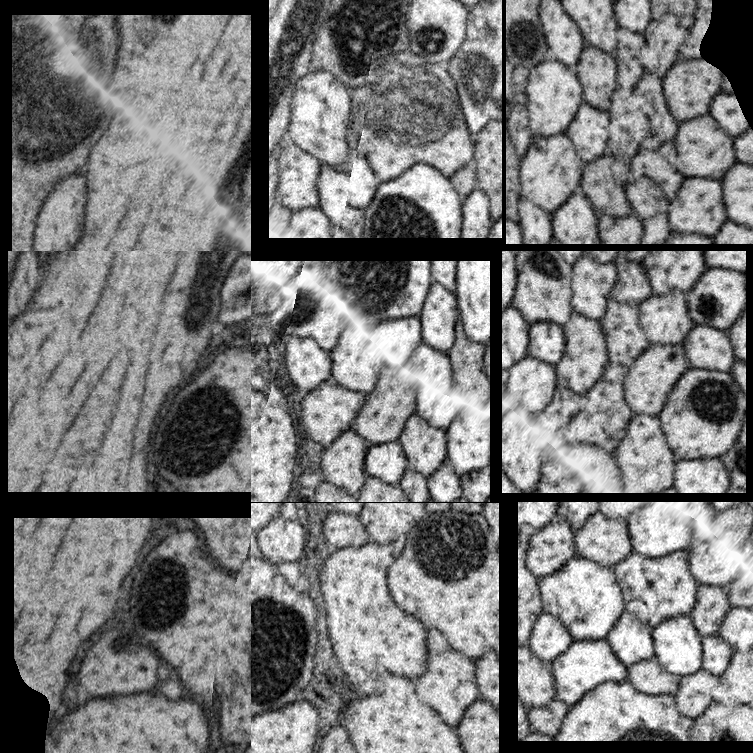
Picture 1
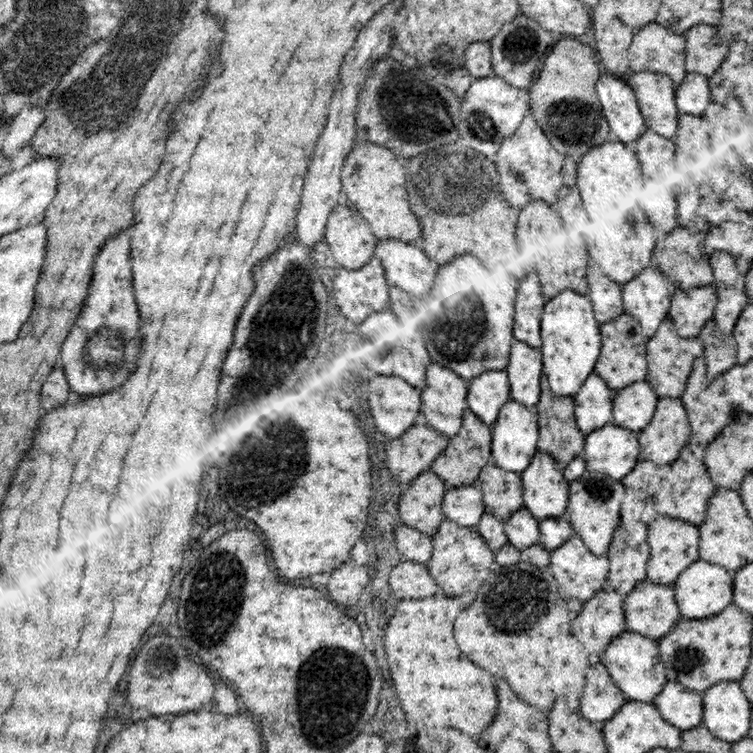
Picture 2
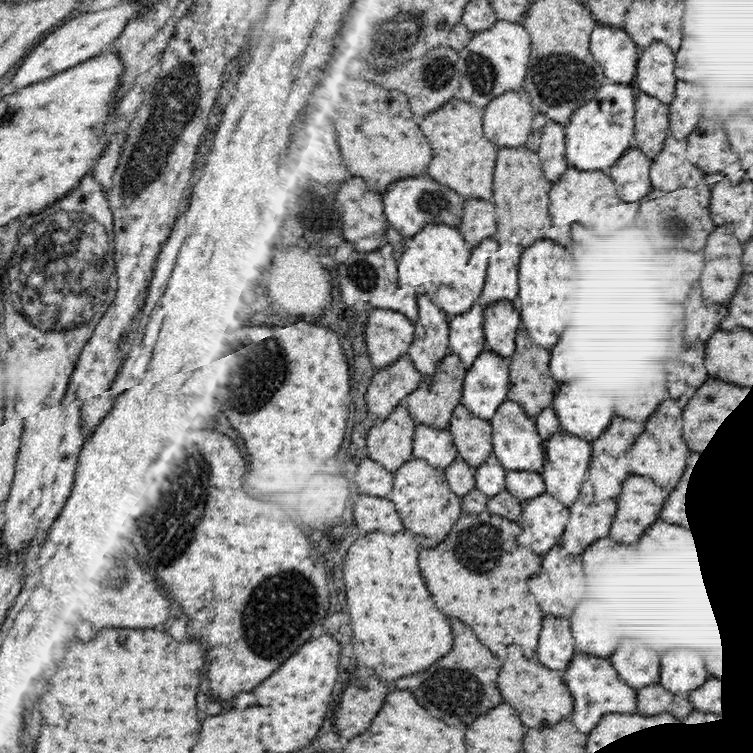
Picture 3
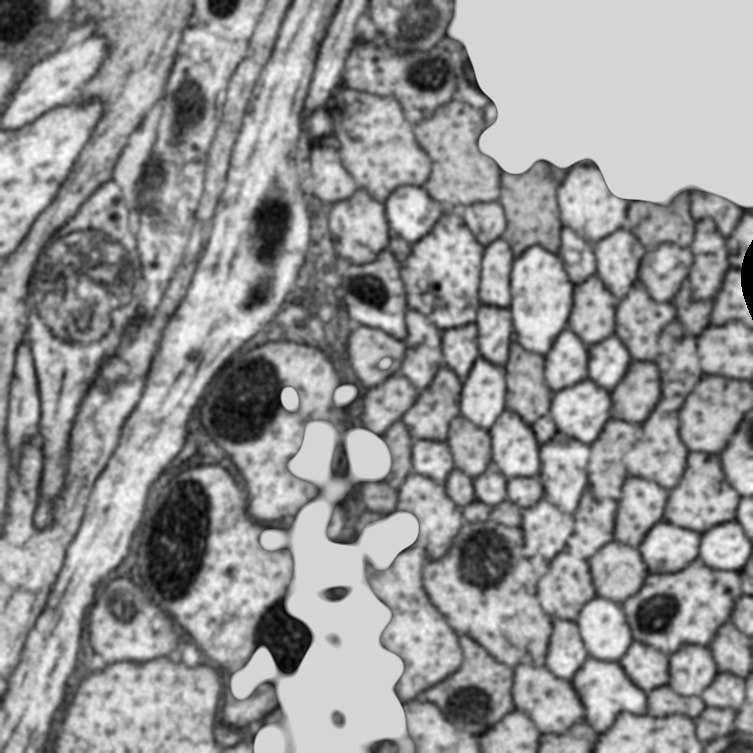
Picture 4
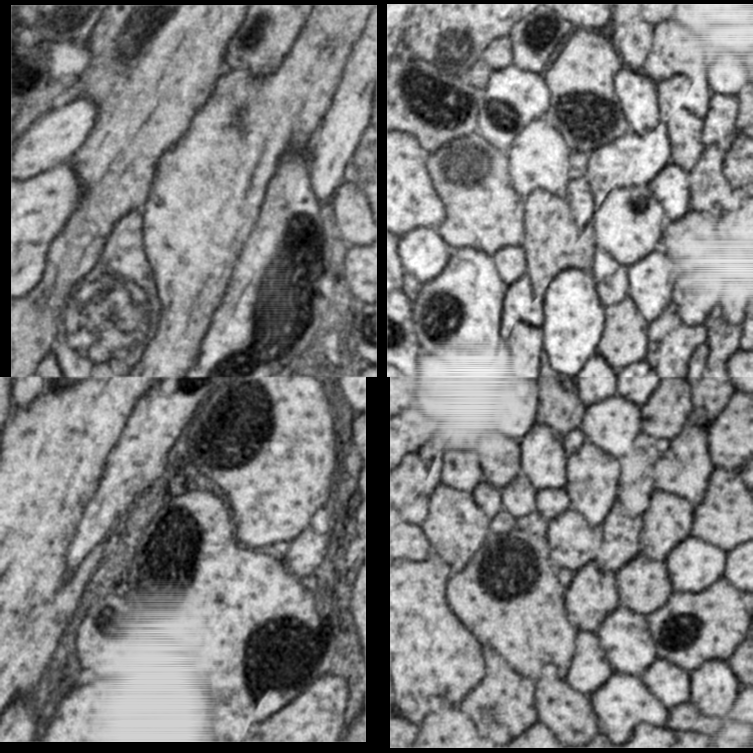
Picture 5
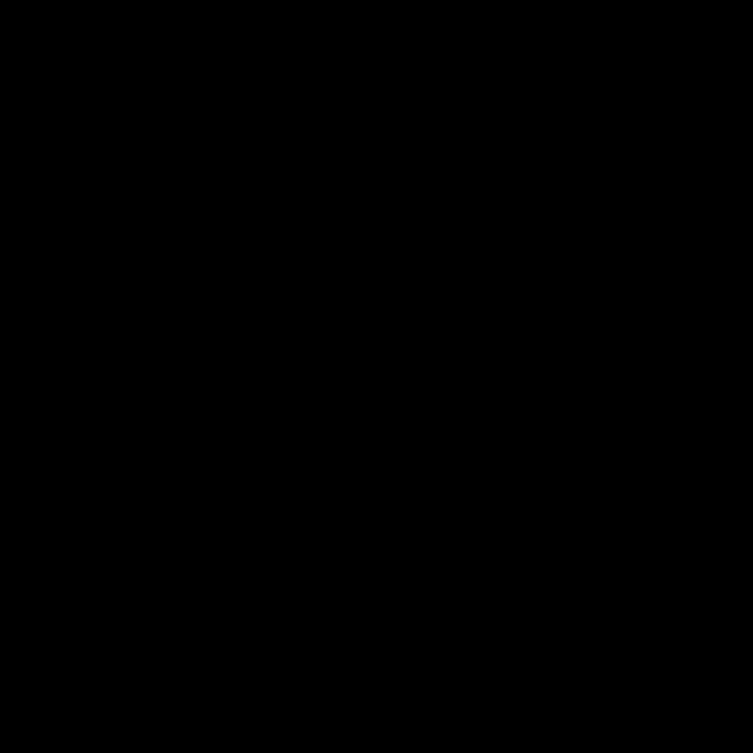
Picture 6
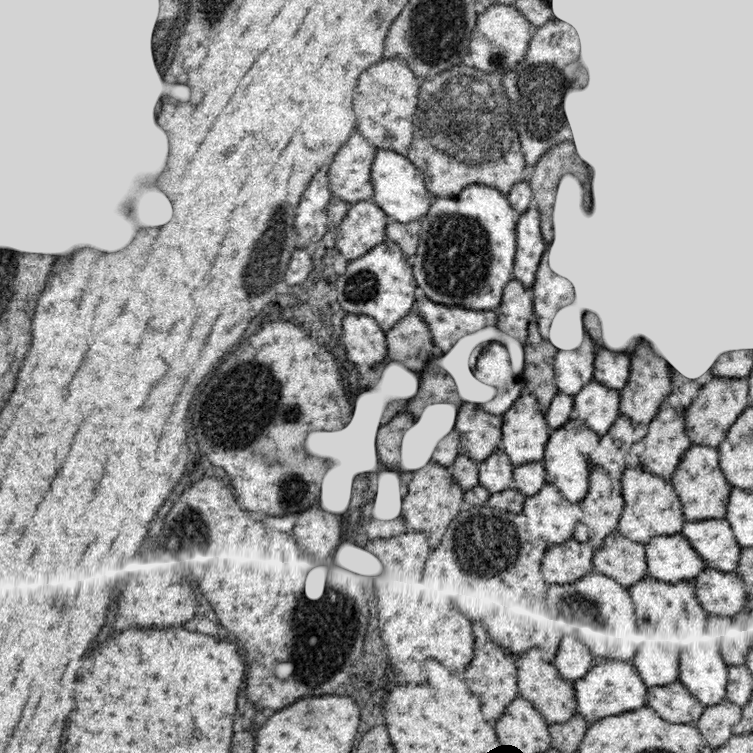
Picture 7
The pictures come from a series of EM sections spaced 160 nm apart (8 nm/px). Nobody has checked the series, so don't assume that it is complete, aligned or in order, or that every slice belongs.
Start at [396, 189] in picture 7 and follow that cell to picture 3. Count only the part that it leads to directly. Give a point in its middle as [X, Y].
[411, 204]

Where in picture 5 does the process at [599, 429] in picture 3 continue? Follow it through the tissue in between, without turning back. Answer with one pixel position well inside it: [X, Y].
[613, 425]

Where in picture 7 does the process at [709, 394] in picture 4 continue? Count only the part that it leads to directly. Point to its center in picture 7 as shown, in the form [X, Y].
[709, 419]

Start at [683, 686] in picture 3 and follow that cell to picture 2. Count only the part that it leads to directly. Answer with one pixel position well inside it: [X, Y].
[726, 709]

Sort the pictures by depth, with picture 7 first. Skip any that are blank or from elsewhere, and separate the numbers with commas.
7, 1, 2, 5, 4, 3

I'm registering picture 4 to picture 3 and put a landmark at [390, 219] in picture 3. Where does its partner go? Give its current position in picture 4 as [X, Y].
[406, 232]

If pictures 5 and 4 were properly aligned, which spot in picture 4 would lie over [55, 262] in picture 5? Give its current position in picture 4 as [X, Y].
[26, 226]

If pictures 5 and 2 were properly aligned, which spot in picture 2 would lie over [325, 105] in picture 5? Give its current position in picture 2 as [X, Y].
[316, 131]

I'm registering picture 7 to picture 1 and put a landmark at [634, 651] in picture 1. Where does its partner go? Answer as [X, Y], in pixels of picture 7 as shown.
[668, 680]

